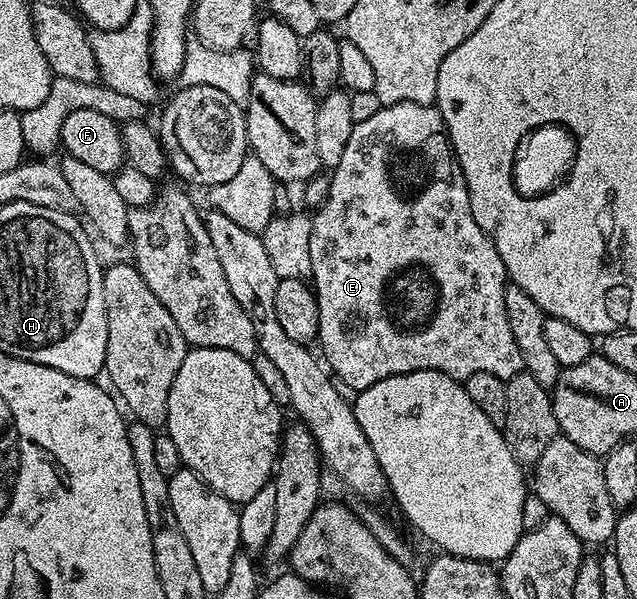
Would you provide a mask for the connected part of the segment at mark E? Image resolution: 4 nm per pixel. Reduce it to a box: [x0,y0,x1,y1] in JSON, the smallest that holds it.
[309,105,524,391]

